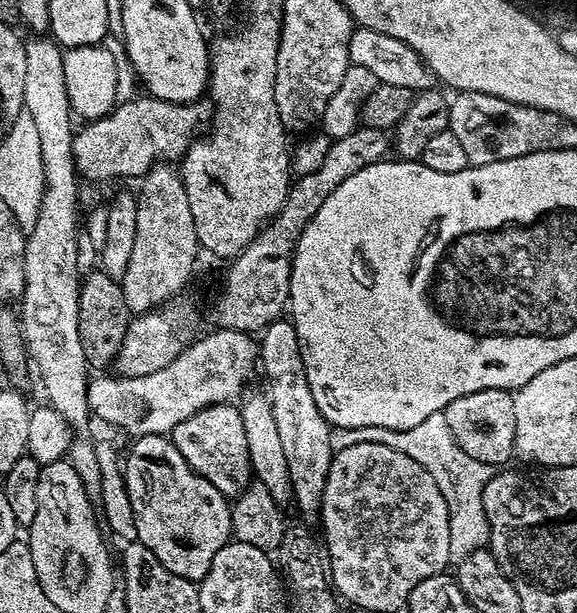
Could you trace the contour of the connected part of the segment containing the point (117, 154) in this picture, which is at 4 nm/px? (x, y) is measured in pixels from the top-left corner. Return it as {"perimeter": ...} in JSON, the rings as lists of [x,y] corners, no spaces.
{"perimeter":[[[150,97],[128,98],[99,119],[74,132],[75,170],[91,183],[106,179],[138,180],[160,161],[179,161],[211,122],[213,104],[204,97],[193,103],[170,103]]]}

